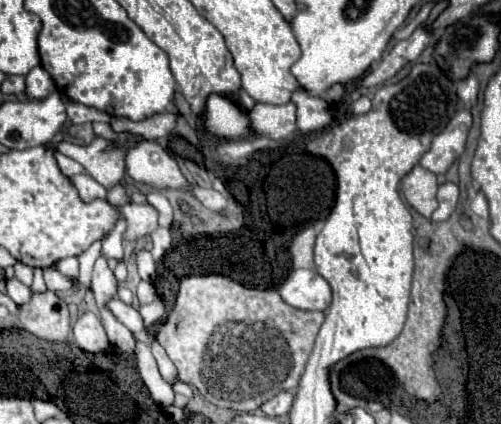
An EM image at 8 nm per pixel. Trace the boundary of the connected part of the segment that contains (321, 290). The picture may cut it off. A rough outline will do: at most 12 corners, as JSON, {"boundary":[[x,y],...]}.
{"boundary":[[295,270],[279,288],[299,310],[325,312],[329,282],[313,270]]}

